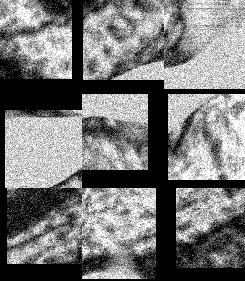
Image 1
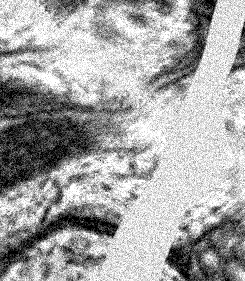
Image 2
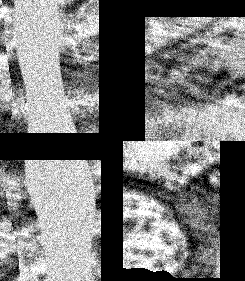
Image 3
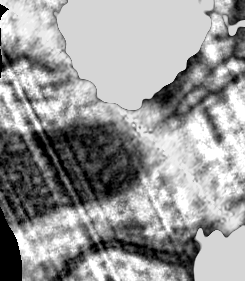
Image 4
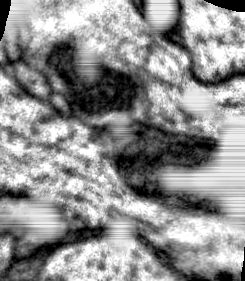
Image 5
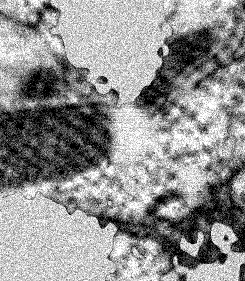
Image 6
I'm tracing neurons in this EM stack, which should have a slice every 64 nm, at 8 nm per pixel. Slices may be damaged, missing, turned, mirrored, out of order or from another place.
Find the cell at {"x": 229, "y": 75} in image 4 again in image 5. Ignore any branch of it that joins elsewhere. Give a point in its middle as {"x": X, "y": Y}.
{"x": 33, "y": 84}

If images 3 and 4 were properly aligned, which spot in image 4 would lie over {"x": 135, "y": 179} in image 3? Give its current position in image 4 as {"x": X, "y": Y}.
{"x": 131, "y": 245}

